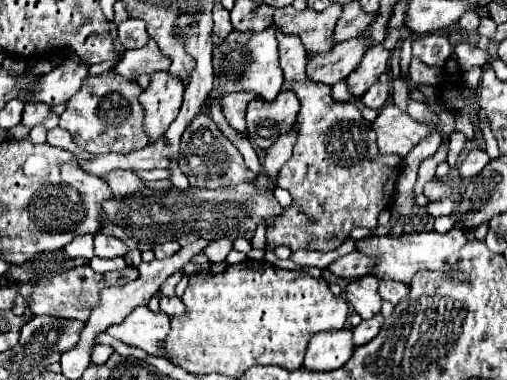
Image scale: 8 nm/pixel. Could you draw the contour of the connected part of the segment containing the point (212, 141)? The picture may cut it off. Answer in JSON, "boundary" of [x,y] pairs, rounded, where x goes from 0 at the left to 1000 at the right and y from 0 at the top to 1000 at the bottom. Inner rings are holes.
{"boundary":[[[394,289],[387,300],[387,316],[371,326],[363,342],[363,358],[355,363],[355,411],[351,432],[355,447],[371,463],[375,489],[383,495],[434,495],[434,489],[465,489],[473,479],[493,479],[501,468],[501,453],[493,453],[481,432],[477,405],[465,395],[465,384],[426,337],[418,311]]]}

